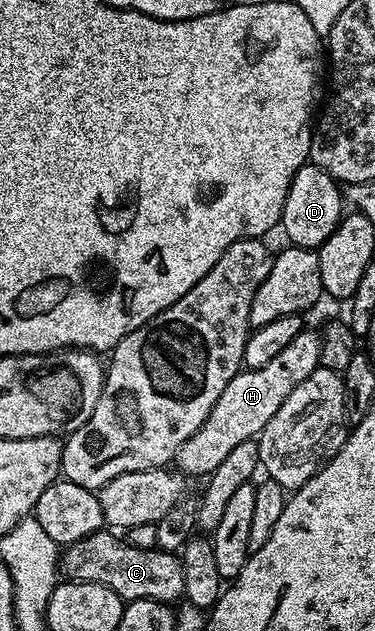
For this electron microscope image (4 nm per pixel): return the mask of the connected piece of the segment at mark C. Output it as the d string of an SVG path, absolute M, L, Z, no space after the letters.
M100 530L81 542L66 545L61 556L61 568L68 581L89 582L109 586L125 602L156 600L171 604L183 596L185 574L183 561L176 553L160 552L158 548L138 548L111 530Z

